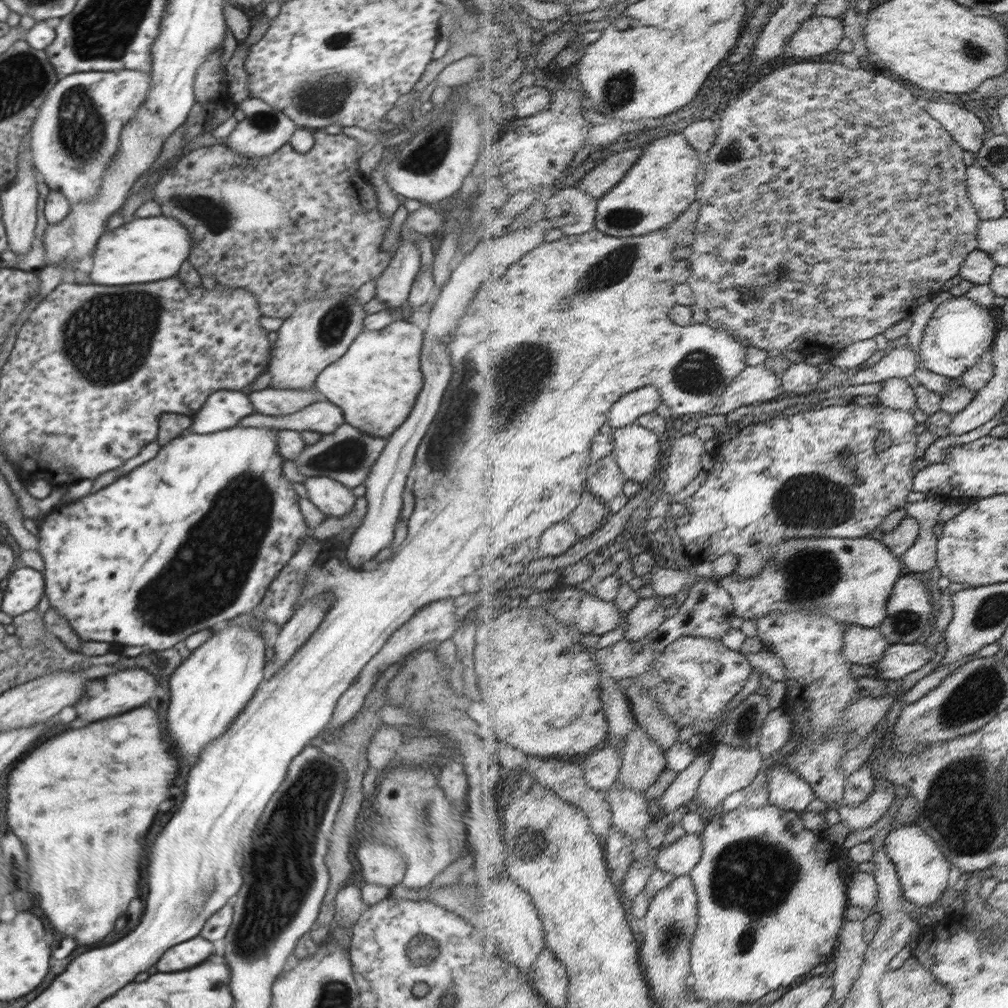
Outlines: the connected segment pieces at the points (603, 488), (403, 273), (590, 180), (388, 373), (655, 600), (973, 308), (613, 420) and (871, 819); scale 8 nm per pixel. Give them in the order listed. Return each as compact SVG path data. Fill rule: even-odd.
M616 452L602 457L591 466L588 487L606 504L612 503L625 492L627 482L628 478L622 471L622 465L618 463Z
M402 238L394 257L376 282L374 298L385 302L386 310L394 312L408 300L412 283L421 268L421 256L421 247L416 245L416 240Z
M632 148L611 156L594 167L580 185L598 197L598 200L603 199L626 178L634 165L643 158L644 151L641 148Z
M392 321L380 331L364 331L346 354L324 368L315 382L321 397L344 412L346 423L373 437L389 437L408 418L422 390L423 332L409 321Z
M655 595L642 599L627 616L628 640L642 640L659 629L671 615L673 608L664 606L663 598Z
M965 295L950 298L936 308L926 326L921 358L927 370L960 380L990 350L996 334L996 320L986 307Z
M654 382L630 395L624 396L616 404L610 415L610 425L614 429L624 428L640 422L641 416L654 413L664 403L663 390Z
M880 784L876 787L876 791L872 793L870 799L862 805L856 807L842 806L838 809L842 823L847 825L849 833L859 829L867 829L882 820L886 814L890 812L892 804L896 802L896 790L891 790L886 784Z

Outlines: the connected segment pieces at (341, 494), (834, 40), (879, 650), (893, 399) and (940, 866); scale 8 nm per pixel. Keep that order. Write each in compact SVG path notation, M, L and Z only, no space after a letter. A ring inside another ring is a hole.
M307 476L303 485L310 502L313 502L327 517L340 518L352 512L356 498L351 488L326 476Z
M812 16L790 42L789 51L802 59L836 50L846 34L842 16Z
M848 625L845 651L846 657L853 663L872 667L886 656L890 645L882 626Z
M892 378L883 383L883 390L878 395L881 403L891 408L902 410L916 410L919 407L919 399L916 389L912 388L912 383L907 378Z
M920 824L903 826L893 830L886 839L889 854L900 874L905 897L918 907L932 906L948 886L951 862L938 843L926 833Z

